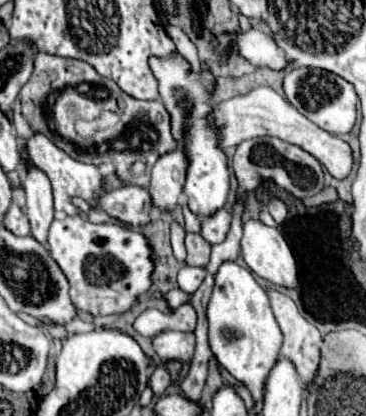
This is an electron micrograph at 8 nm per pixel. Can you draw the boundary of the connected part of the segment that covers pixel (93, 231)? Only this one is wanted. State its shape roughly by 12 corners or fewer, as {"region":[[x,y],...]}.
{"region":[[53,220],[47,246],[85,314],[149,292],[151,246],[121,224]]}

